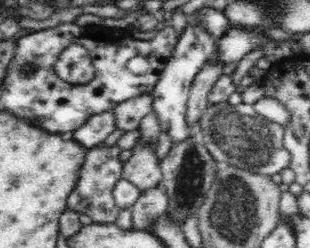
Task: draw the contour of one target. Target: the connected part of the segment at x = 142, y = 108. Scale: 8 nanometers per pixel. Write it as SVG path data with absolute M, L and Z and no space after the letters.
M143 93L142 96L118 103L113 110L116 118L116 129L124 132L139 129L140 121L152 113L153 96Z

